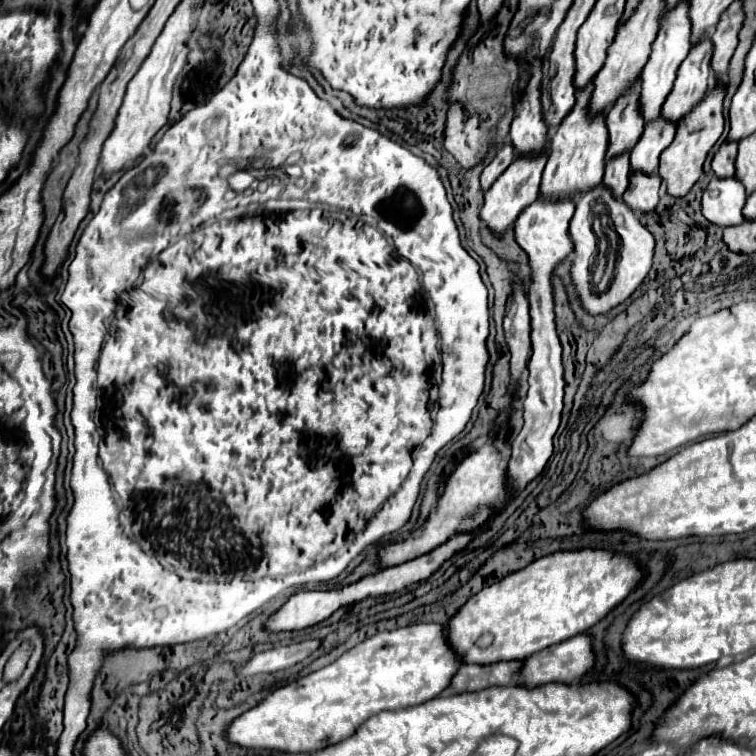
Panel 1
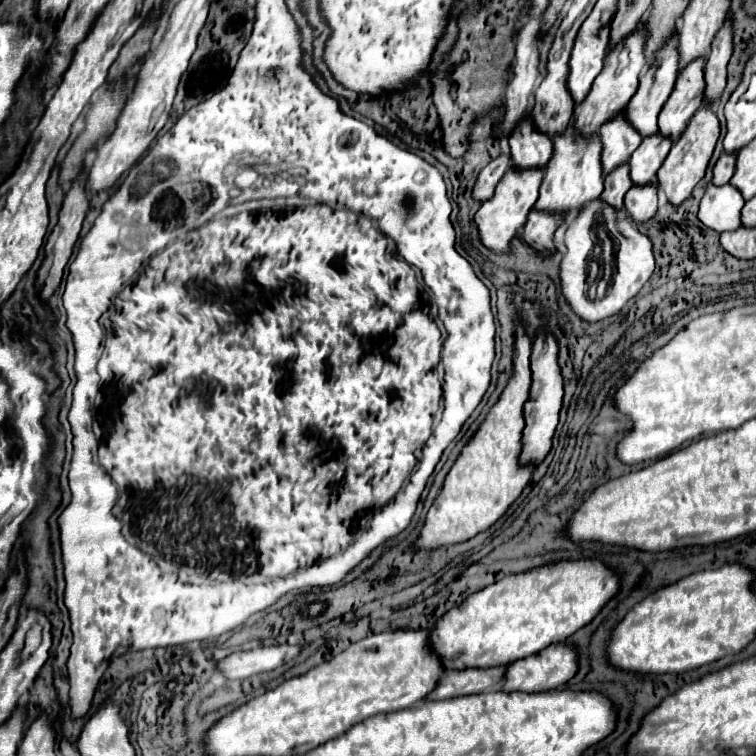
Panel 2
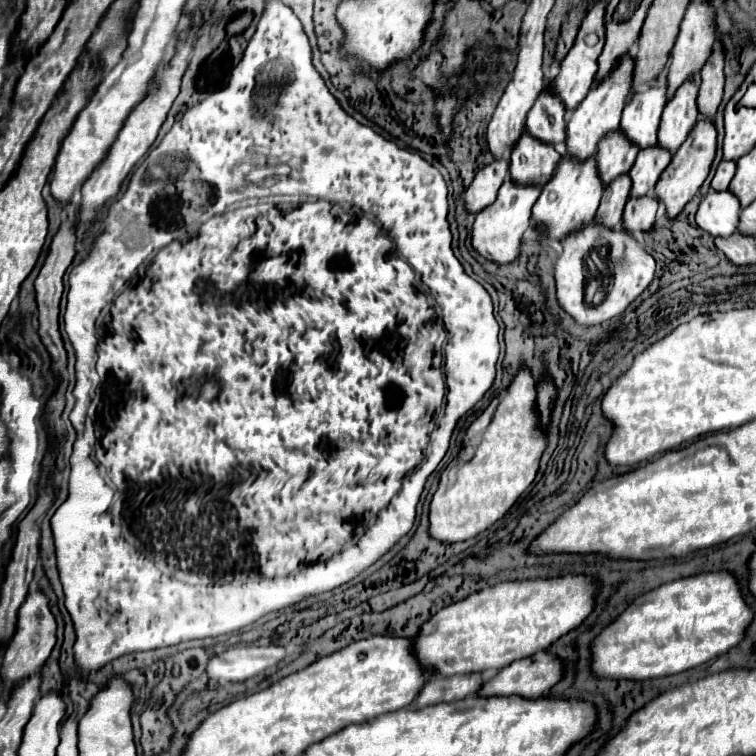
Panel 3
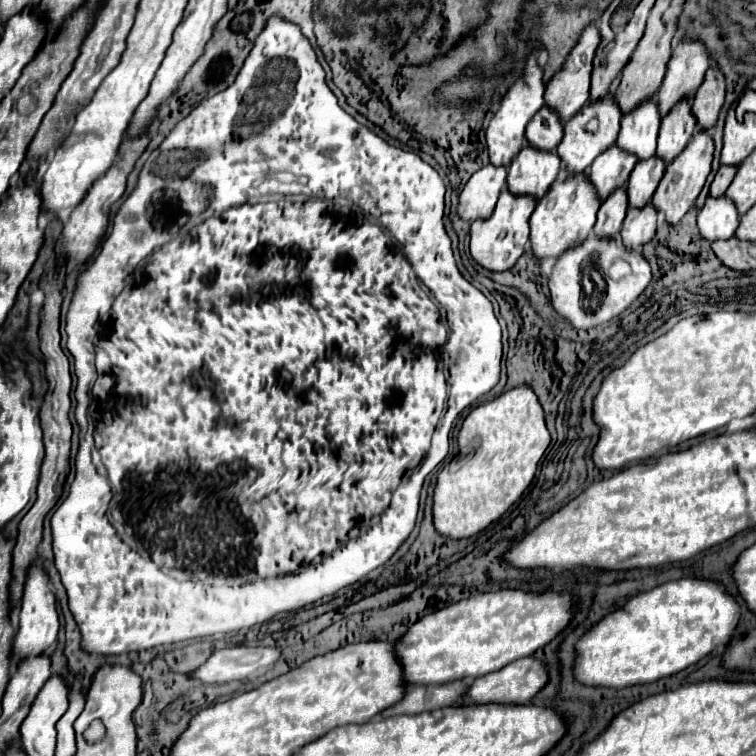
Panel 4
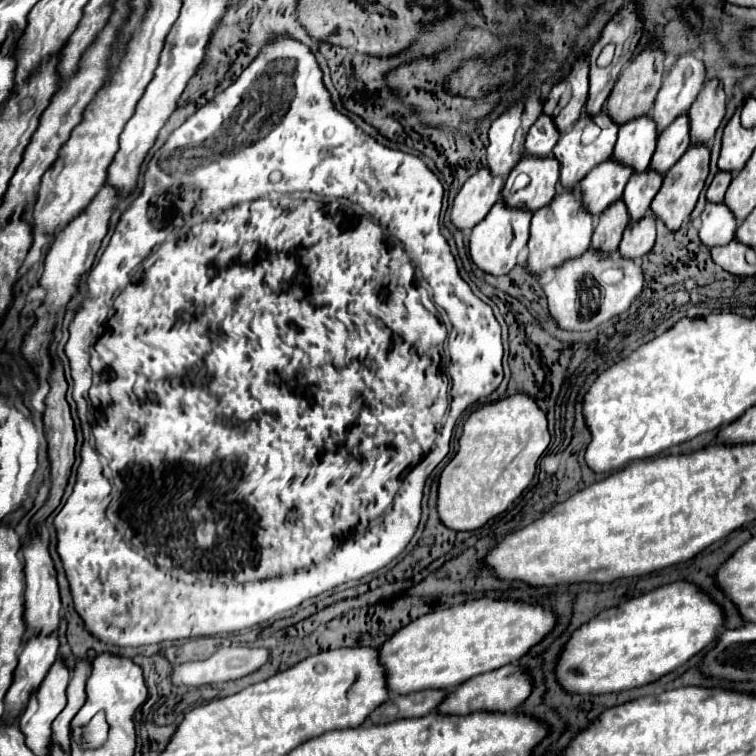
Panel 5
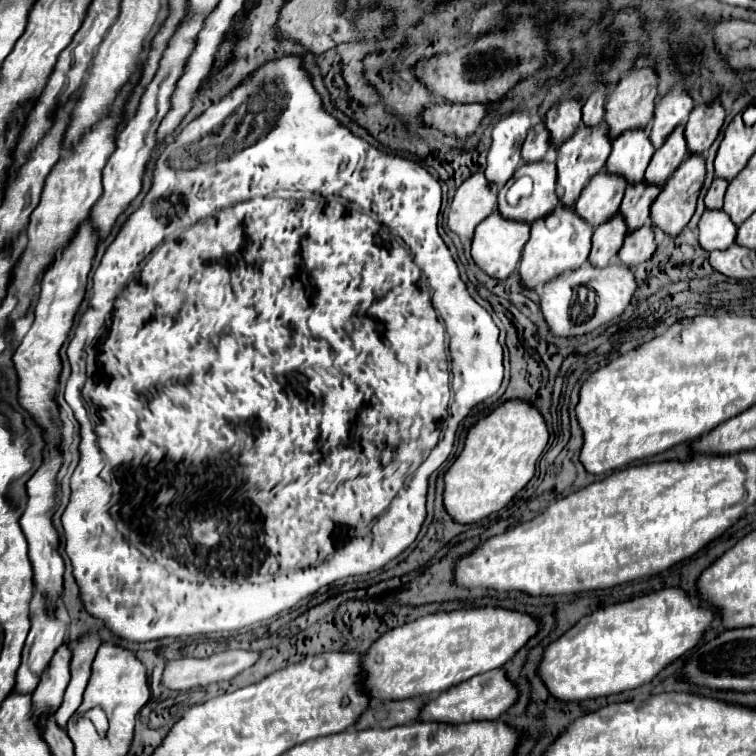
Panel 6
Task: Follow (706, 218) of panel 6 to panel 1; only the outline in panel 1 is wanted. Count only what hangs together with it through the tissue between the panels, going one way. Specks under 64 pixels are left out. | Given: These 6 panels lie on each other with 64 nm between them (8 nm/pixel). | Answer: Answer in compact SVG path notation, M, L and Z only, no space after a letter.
M736 176L728 180L712 178L702 196L702 214L708 222L718 226L734 226L744 220L742 208L746 202L746 188L736 180Z

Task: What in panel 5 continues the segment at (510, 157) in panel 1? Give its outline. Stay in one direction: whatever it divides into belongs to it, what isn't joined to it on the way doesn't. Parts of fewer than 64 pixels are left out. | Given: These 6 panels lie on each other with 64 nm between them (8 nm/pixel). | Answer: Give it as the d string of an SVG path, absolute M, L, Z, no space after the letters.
M488 168L478 170L456 194L450 214L452 222L462 230L470 230L472 226L476 226L480 220L484 220L484 216L488 216L490 208L500 198L502 186L502 176L492 176Z

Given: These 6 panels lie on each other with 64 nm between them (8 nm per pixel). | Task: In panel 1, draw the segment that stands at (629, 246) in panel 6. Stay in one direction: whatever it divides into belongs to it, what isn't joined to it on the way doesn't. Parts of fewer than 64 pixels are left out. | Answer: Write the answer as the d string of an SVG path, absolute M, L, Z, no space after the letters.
M654 172L652 176L630 176L630 184L624 192L624 202L632 208L632 210L642 210L642 212L650 212L656 208L660 196L660 174Z

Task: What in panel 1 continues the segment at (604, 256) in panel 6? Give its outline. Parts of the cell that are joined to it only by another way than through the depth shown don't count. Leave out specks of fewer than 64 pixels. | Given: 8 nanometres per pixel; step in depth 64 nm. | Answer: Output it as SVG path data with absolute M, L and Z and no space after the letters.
M628 152L624 156L616 156L616 160L606 160L604 184L612 188L614 196L622 196L628 188L628 174L630 174L630 160Z

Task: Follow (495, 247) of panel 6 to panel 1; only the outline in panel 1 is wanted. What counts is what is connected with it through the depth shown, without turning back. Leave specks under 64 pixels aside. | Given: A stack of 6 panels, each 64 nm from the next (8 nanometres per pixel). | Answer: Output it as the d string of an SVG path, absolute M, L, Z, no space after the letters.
M544 150L544 156L536 156L536 160L524 160L524 156L518 156L510 164L510 168L504 170L504 176L498 176L496 184L492 184L492 188L484 194L484 208L480 212L480 218L492 232L502 234L508 226L514 224L522 208L532 204L540 196L540 176L546 160L548 160L548 150Z

